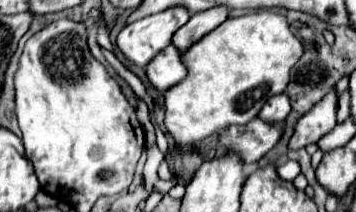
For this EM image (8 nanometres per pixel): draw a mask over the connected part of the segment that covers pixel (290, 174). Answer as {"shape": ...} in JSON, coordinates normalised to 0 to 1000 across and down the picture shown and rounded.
{"shape":[[[803,759],[781,788],[781,825],[803,854],[826,854],[826,835],[843,816],[843,769],[837,759]]]}

